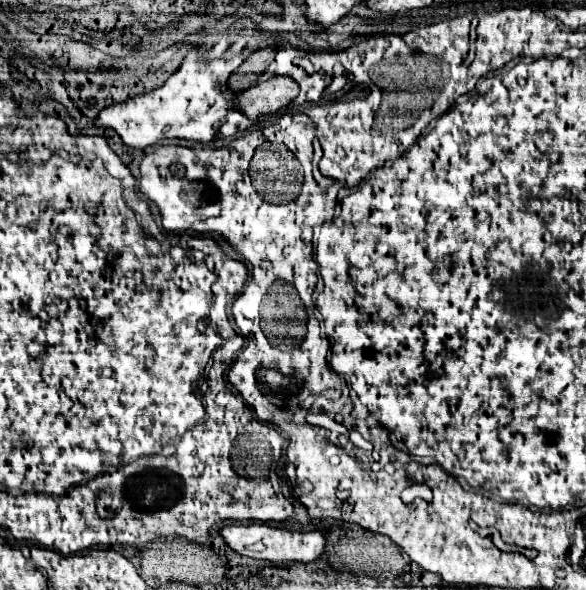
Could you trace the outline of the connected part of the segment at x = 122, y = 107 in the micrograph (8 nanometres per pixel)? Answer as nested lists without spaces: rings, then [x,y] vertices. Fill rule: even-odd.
[[[203,46],[191,48],[183,58],[181,66],[169,76],[169,80],[161,88],[157,88],[157,94],[141,94],[125,102],[107,106],[97,116],[97,126],[113,128],[131,148],[145,148],[166,138],[187,138],[199,140],[204,144],[209,143],[217,136],[217,130],[225,122],[225,118],[233,112],[239,112],[229,110],[235,96],[227,90],[227,78],[251,52],[251,48],[243,48],[237,56],[229,60],[205,60]]]

